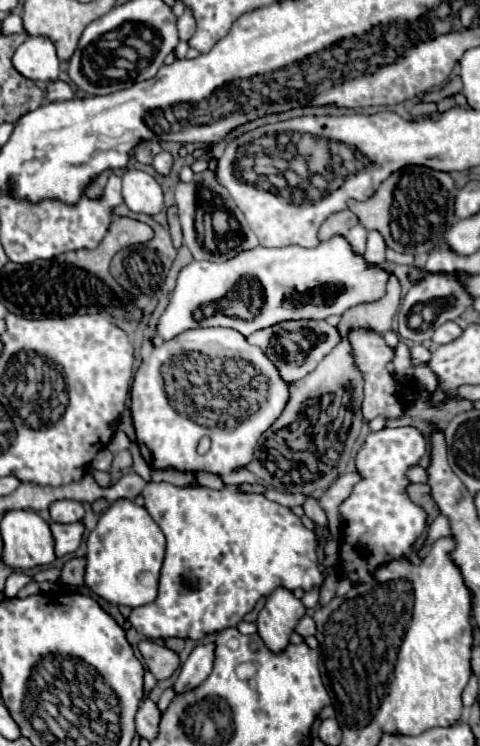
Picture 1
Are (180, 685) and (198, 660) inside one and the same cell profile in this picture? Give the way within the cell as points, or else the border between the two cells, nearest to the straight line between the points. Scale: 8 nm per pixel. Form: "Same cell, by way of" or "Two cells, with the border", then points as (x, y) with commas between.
Same cell, by way of (190, 666)

